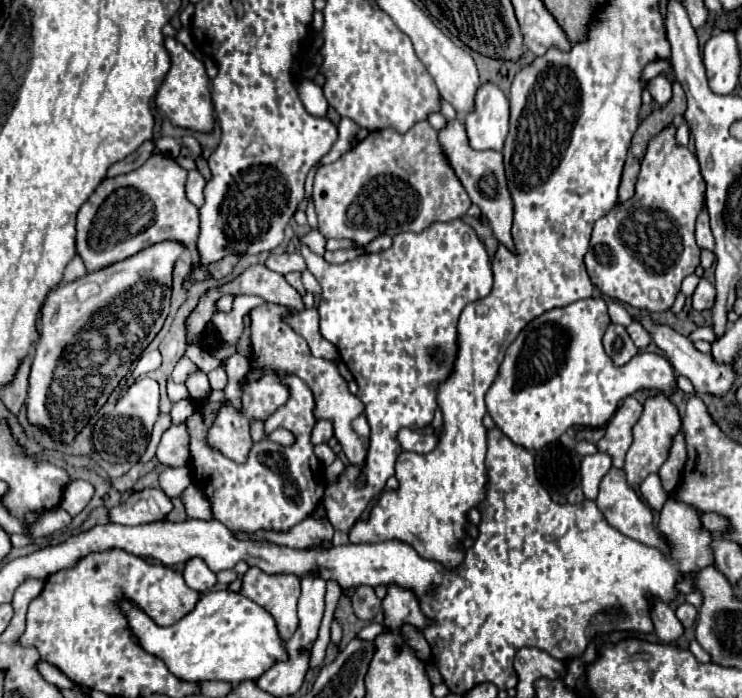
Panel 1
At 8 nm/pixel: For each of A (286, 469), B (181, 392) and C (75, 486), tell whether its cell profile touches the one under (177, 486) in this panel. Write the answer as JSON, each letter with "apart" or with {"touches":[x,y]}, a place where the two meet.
{"A":{"touches":[190,473]},"B":"apart","C":"apart"}

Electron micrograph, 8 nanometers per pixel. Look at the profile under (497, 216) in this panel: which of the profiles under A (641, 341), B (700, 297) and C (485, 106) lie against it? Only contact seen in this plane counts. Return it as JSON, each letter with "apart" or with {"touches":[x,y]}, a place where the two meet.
{"A":"apart","B":"apart","C":{"touches":[471,146]}}

